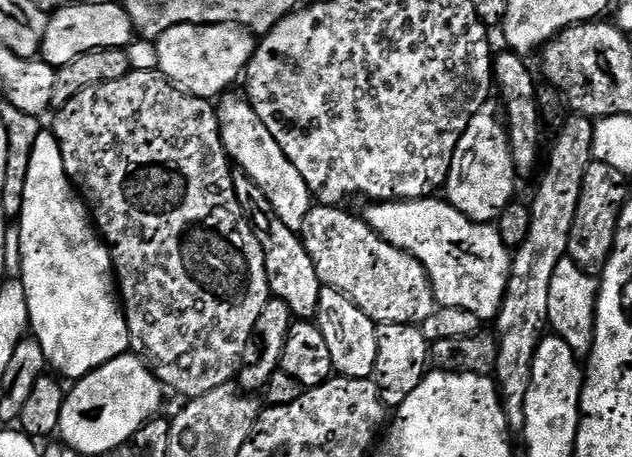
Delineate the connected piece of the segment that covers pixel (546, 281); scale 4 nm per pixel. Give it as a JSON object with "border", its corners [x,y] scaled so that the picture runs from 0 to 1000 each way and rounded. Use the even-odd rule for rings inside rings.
{"border":[[[899,254],[886,276],[880,304],[873,311],[873,330],[866,330],[867,365],[861,372],[861,392],[848,416],[848,427],[839,440],[842,479],[839,510],[832,525],[813,551],[807,613],[801,621],[797,654],[791,667],[791,683],[782,698],[782,729],[788,753],[788,788],[782,812],[783,834],[788,838],[791,877],[797,884],[797,902],[804,921],[804,939],[810,945],[828,943],[829,895],[832,893],[832,858],[839,858],[839,823],[848,764],[864,735],[867,713],[867,676],[870,674],[870,613],[877,606],[877,586],[891,565],[899,562],[902,534],[902,499],[908,490],[908,464],[915,464],[915,429],[921,420],[921,385],[927,385],[927,368],[940,350],[940,267],[922,254]]]}

